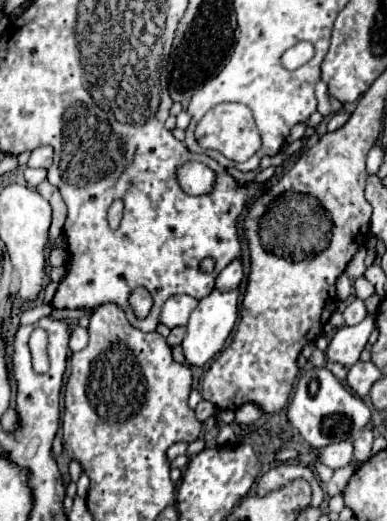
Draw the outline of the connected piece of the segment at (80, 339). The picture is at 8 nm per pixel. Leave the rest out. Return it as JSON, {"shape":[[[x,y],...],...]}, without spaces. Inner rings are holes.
{"shape":[[[84,327],[72,329],[70,349],[72,349],[72,351],[82,351],[86,345],[88,345],[88,329],[84,329]]]}

